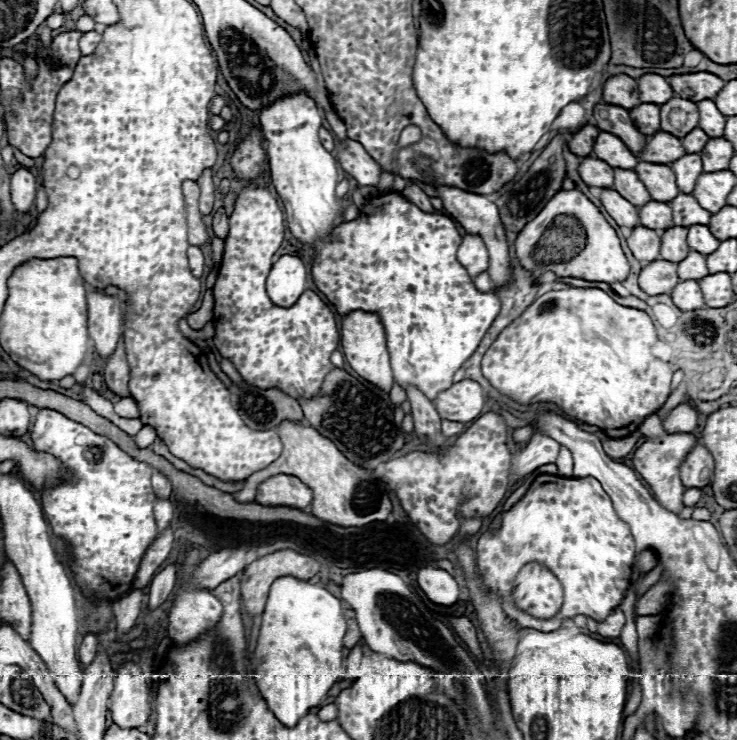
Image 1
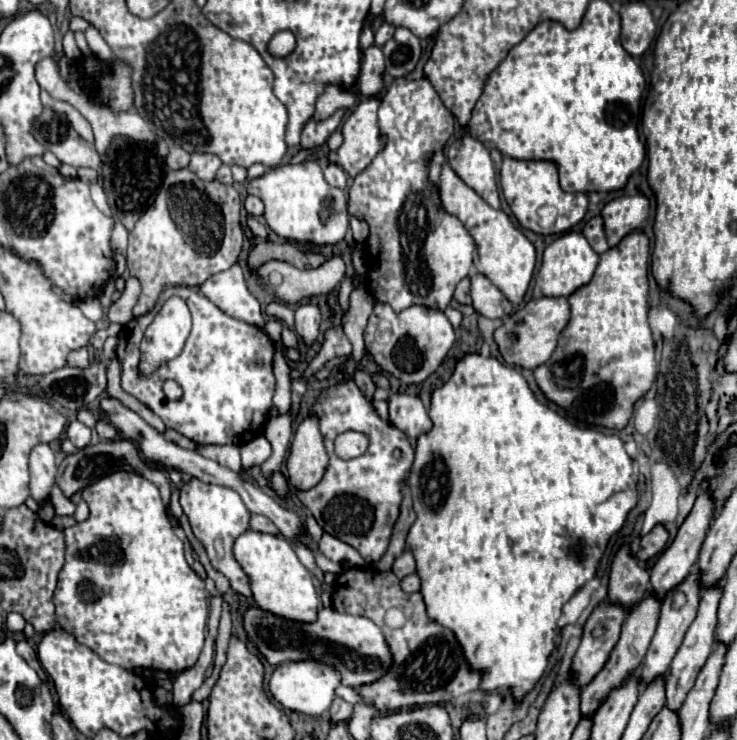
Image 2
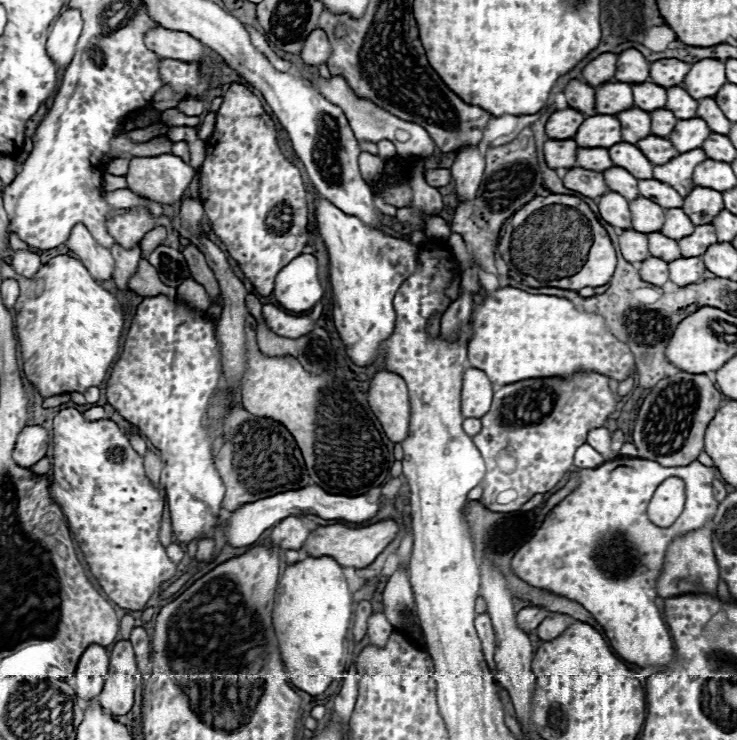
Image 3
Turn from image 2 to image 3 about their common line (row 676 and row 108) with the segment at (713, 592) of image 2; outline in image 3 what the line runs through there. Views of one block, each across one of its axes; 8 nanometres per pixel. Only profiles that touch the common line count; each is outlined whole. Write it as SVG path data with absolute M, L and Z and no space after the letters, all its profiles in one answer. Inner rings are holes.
M672 86L672 88L668 88L666 92L668 92L666 108L668 108L676 118L686 120L686 118L696 116L696 104L698 104L698 100L694 100L684 88Z

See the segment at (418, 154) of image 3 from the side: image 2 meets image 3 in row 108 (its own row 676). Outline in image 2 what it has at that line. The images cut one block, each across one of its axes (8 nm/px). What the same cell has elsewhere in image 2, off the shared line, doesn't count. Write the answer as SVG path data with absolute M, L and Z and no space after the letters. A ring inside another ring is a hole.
M250 608L244 616L244 630L270 664L282 664L288 660L324 660L340 670L344 686L372 684L380 680L392 666L392 652L382 630L364 616L340 614L324 608L318 612L316 622L300 624L278 618L260 608Z

